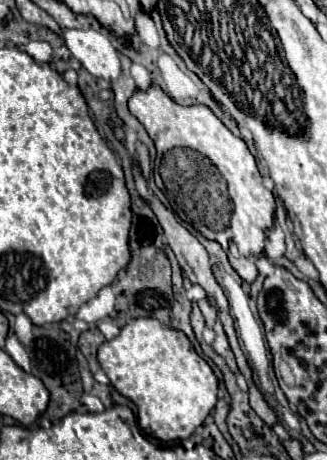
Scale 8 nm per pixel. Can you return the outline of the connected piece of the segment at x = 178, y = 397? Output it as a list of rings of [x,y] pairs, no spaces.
[[[141,317],[125,325],[115,339],[99,347],[97,359],[111,385],[137,405],[137,421],[145,435],[159,441],[191,437],[217,403],[219,381],[209,363],[193,349],[183,331],[163,325],[153,317]]]

